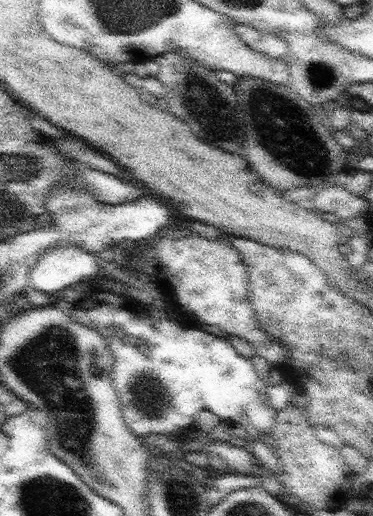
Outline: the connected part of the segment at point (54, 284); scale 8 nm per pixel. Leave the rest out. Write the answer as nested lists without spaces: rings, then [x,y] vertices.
[[[78,245],[58,247],[44,253],[29,272],[31,287],[41,292],[58,292],[76,282],[101,275],[104,264],[96,253]]]

